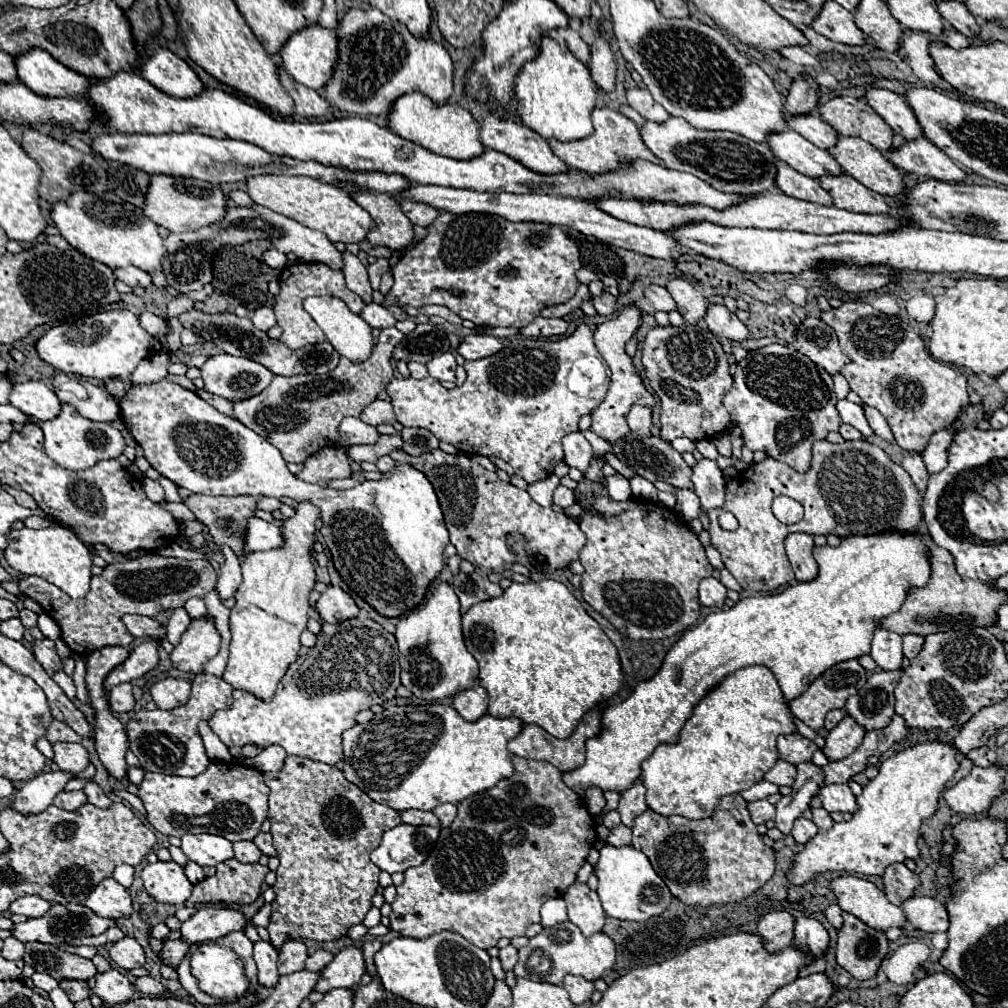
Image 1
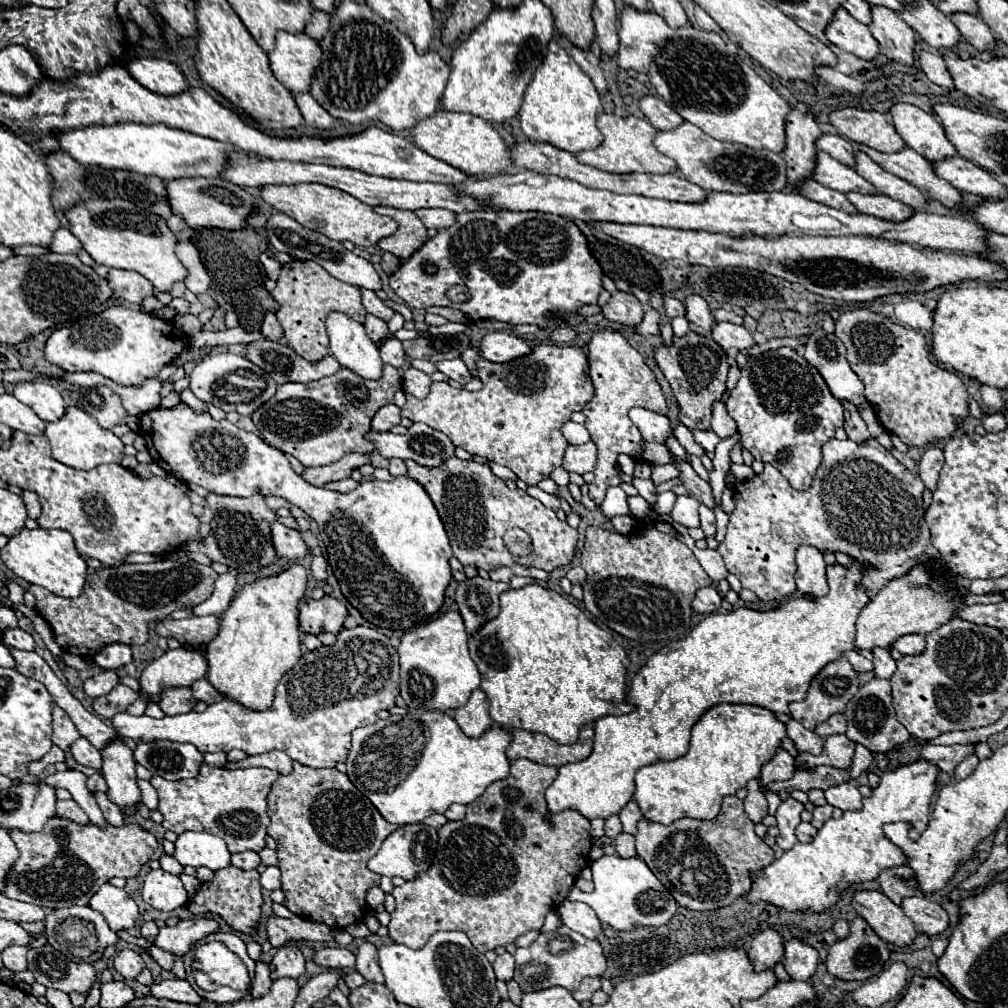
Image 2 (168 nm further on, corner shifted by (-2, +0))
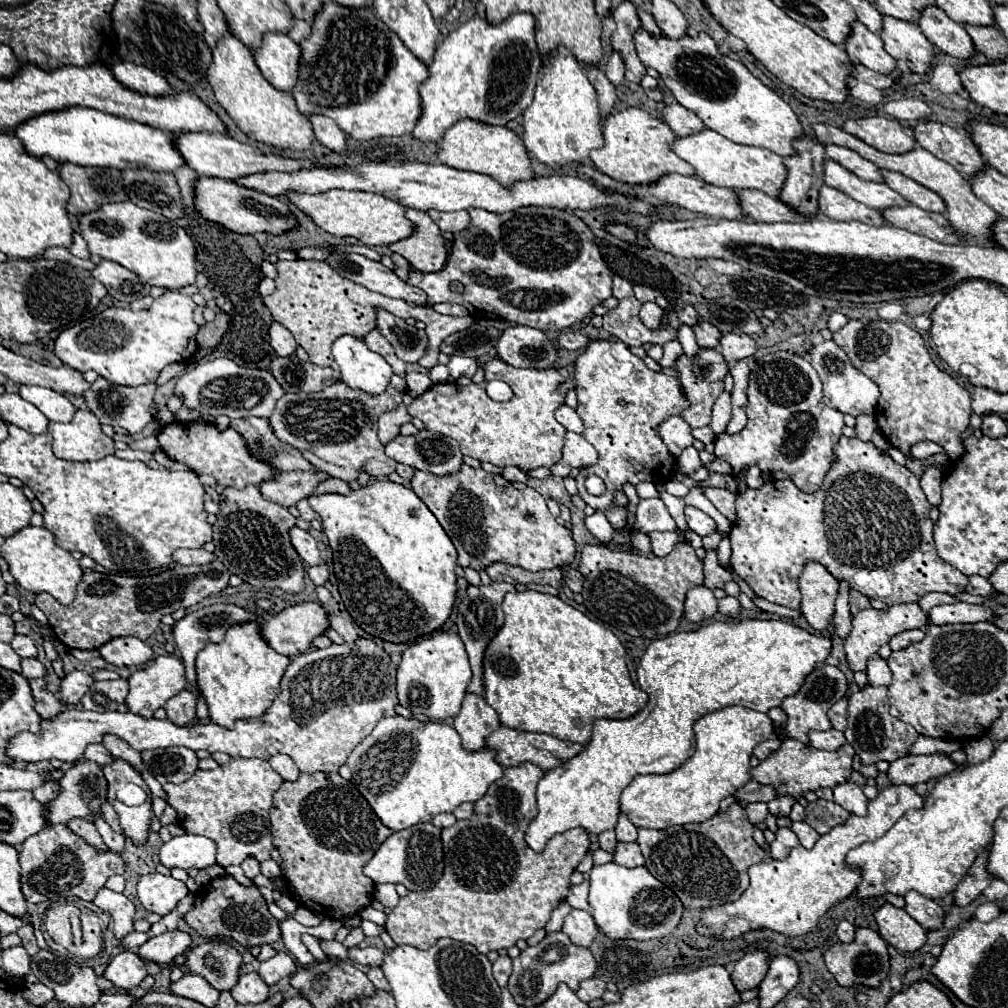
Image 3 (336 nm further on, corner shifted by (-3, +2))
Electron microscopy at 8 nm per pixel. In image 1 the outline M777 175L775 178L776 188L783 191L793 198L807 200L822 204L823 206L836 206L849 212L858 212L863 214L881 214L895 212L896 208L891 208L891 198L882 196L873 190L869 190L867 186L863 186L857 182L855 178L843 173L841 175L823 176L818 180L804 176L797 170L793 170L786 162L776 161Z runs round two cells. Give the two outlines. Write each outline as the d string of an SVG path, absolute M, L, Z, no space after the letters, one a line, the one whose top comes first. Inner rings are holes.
M776 161L776 170L776 188L784 194L823 206L833 205L831 195L819 184L818 180L793 170L786 162Z
M847 173L823 176L818 182L829 192L837 208L863 214L892 213L896 210L891 208L891 198L869 190Z

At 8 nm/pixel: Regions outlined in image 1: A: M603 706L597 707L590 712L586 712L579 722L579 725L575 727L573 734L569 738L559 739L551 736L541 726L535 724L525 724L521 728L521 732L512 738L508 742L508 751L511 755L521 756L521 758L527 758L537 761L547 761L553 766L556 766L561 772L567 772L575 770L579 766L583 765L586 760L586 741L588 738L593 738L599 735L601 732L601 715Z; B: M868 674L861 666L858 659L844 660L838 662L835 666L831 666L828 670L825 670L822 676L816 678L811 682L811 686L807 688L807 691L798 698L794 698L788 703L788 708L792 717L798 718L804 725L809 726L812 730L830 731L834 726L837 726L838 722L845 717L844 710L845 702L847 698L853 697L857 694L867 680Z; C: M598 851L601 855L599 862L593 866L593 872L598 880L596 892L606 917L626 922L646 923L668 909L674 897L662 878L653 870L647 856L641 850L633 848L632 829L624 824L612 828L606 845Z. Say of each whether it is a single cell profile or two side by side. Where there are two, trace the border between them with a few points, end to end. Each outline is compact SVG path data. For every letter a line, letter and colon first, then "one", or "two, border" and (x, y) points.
A: one
B: two, border (843, 709), (832, 709), (824, 717), (823, 727)
C: two, border (606, 844), (609, 843), (615, 846), (631, 845)

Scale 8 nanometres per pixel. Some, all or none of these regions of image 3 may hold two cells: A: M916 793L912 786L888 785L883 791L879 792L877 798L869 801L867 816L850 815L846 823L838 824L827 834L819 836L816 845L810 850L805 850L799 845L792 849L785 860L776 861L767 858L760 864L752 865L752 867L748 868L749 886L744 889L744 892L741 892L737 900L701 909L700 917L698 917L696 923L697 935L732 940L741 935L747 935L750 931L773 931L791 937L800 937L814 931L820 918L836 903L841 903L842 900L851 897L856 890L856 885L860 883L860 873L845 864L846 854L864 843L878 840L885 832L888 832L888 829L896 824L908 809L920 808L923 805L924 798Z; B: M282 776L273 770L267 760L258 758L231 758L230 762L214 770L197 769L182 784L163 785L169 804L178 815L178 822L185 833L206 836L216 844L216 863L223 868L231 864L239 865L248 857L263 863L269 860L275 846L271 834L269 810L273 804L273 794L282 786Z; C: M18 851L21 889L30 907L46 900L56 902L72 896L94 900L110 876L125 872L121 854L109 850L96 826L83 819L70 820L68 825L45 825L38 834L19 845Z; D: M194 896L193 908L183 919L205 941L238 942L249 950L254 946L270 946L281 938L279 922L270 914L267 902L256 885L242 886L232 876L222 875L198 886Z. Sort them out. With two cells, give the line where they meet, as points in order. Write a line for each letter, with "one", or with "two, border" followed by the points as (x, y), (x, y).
A: one
B: one
C: two, border (67, 825), (71, 831), (94, 850), (99, 852), (108, 850)
D: one

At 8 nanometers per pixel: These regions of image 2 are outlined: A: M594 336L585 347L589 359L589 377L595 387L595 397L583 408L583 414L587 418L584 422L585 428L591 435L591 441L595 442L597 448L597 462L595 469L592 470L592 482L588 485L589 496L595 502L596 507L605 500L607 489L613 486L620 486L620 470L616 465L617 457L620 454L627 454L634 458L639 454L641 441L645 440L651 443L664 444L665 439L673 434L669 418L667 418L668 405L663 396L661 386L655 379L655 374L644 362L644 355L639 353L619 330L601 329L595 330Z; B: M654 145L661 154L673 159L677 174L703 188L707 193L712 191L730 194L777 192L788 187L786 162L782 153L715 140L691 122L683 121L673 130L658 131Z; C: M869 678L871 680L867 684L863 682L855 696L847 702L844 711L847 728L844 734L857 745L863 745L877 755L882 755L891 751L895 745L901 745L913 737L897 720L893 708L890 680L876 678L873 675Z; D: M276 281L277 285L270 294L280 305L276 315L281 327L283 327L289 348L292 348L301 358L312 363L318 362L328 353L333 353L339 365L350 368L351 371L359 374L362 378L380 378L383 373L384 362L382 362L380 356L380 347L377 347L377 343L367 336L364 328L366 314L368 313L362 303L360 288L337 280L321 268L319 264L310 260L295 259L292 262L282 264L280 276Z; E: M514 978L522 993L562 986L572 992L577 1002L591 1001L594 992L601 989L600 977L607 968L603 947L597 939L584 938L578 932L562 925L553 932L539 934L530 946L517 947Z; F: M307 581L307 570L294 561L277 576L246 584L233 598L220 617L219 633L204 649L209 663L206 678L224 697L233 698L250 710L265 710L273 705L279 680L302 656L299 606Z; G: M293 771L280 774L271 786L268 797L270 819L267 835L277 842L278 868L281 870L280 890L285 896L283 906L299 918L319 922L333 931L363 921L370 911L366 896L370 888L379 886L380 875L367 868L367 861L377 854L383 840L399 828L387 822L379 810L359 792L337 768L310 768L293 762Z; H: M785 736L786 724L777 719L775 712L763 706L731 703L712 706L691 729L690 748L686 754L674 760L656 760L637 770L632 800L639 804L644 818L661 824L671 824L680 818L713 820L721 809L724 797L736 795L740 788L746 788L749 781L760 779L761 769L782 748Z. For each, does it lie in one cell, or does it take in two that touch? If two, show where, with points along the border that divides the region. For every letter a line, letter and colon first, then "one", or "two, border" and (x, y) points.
A: two, border (665, 415), (639, 406), (633, 406), (628, 411), (627, 415), (638, 429), (642, 439)
B: one
C: one
D: two, border (363, 323), (342, 311), (332, 310), (324, 319), (330, 352)
E: two, border (599, 979), (597, 977), (585, 977), (572, 993)
F: one
G: one
H: one

